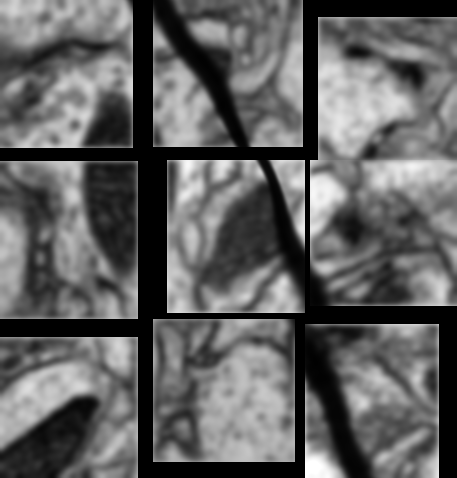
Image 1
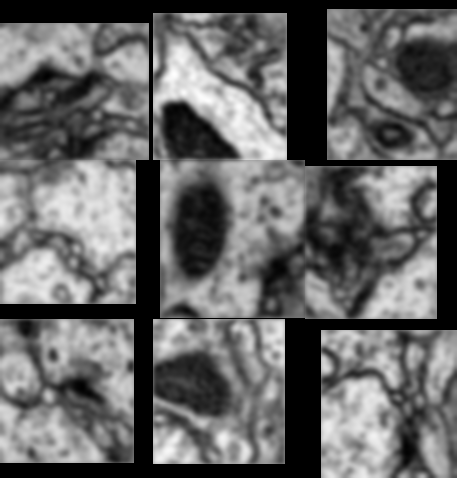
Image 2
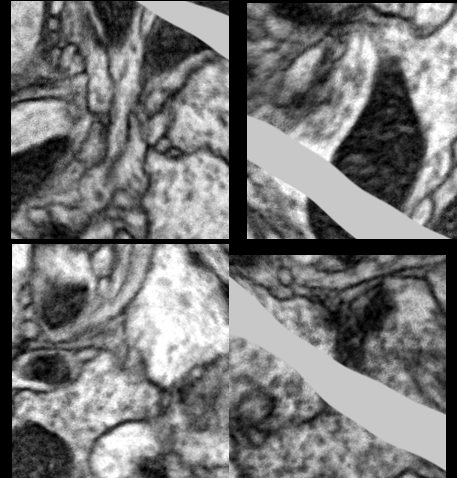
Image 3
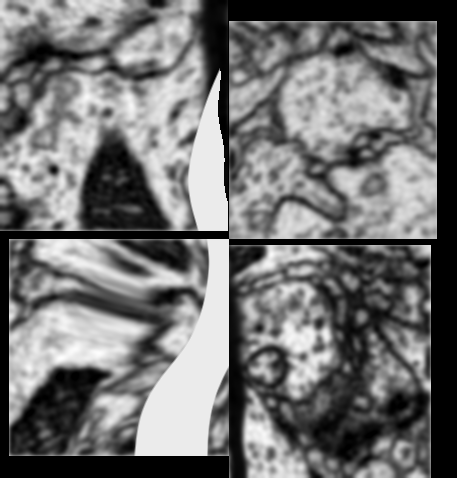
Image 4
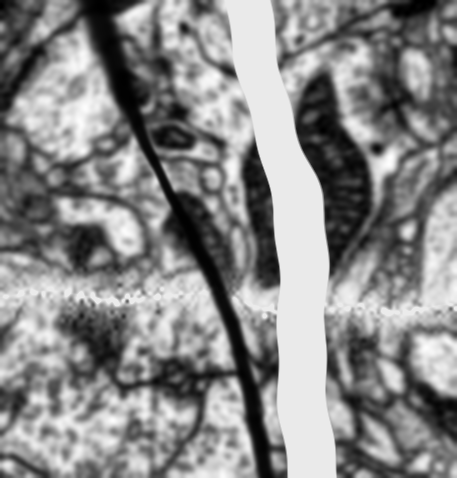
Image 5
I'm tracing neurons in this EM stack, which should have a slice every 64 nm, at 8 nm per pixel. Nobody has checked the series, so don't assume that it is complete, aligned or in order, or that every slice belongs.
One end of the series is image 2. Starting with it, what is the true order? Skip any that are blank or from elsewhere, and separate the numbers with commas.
2, 4, 1, 3, 5

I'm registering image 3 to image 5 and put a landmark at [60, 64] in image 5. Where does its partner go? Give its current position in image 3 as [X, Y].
[202, 287]

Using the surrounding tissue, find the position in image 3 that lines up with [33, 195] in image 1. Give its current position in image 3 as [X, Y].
[257, 215]

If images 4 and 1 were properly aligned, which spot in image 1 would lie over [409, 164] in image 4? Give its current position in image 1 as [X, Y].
[414, 153]

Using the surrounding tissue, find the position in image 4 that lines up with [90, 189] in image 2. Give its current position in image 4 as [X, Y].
[352, 84]

